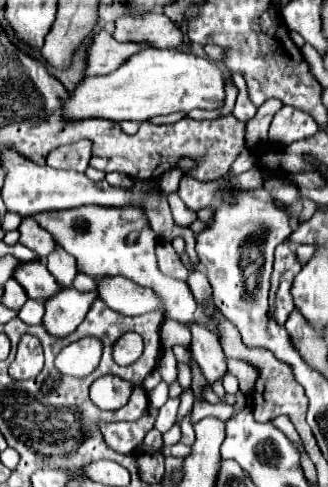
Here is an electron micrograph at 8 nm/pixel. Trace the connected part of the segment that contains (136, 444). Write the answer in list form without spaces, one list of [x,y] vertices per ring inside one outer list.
[[[149,406],[149,414],[145,414],[145,418],[137,420],[137,422],[117,422],[117,424],[105,424],[103,434],[105,440],[109,442],[109,446],[113,446],[113,450],[127,454],[129,450],[139,450],[143,444],[143,436],[153,428],[157,410]]]

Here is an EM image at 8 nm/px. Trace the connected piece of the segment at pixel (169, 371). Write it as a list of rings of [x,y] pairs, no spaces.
[[[163,346],[163,352],[159,354],[157,372],[163,376],[163,380],[167,384],[171,384],[173,380],[177,380],[177,360],[175,354],[171,352],[171,348],[167,348],[167,346]]]

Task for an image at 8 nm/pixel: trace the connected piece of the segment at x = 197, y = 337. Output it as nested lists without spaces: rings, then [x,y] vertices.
[[[199,322],[189,324],[189,330],[193,336],[191,340],[193,356],[201,366],[201,372],[207,376],[207,382],[211,384],[213,380],[219,380],[227,372],[227,360],[221,350],[221,344],[213,336],[213,332],[209,332]]]

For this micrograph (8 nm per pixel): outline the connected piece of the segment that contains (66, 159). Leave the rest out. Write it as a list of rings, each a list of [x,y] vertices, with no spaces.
[[[79,140],[69,146],[61,146],[53,150],[47,156],[47,164],[57,170],[73,170],[73,172],[85,172],[91,158],[91,140]]]

